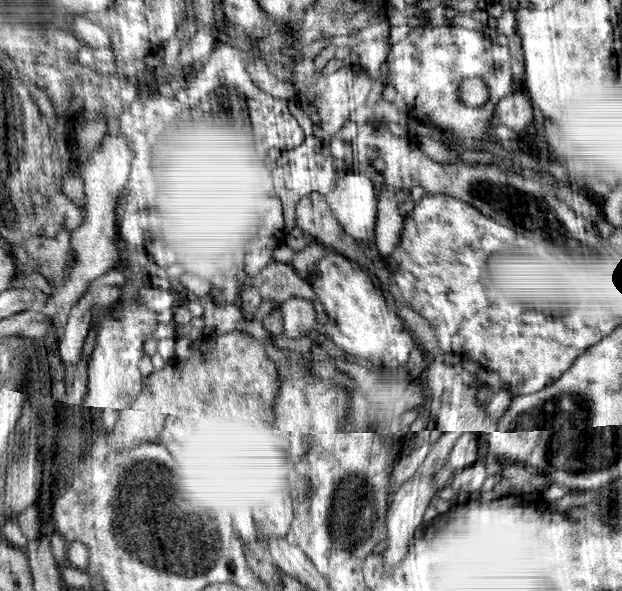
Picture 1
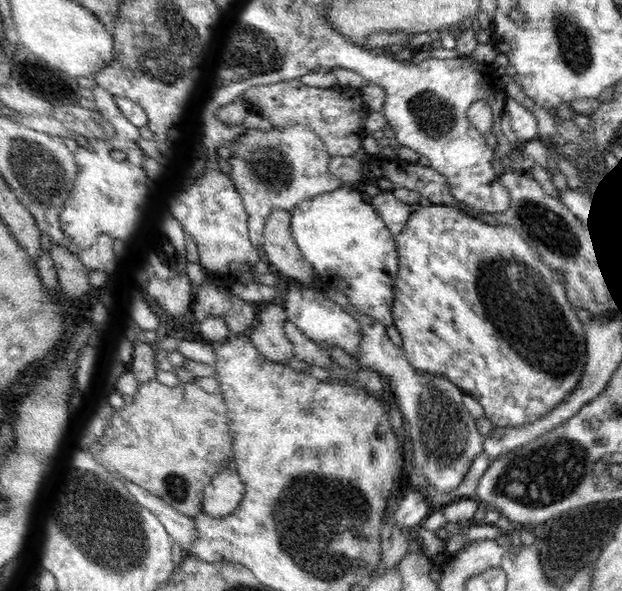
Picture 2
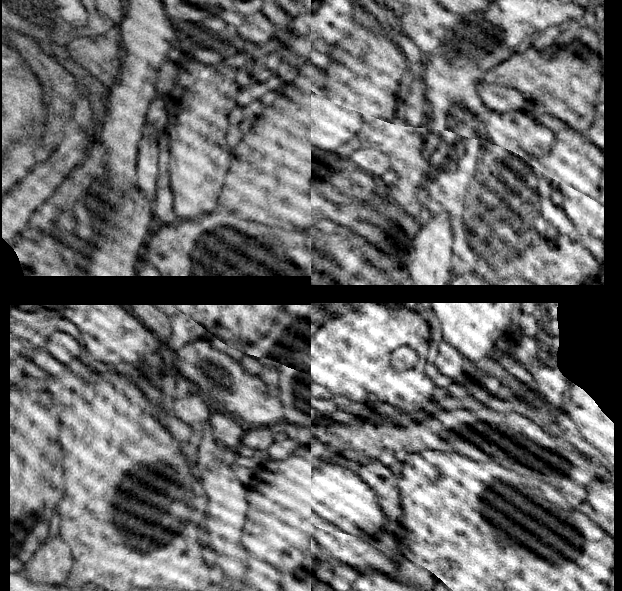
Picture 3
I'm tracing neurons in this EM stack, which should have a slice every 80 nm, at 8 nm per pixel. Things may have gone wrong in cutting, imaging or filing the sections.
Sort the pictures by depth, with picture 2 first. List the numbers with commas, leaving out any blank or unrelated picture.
2, 3, 1

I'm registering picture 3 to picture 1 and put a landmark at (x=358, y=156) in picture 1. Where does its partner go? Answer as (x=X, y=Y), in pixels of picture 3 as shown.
(x=319, y=454)

